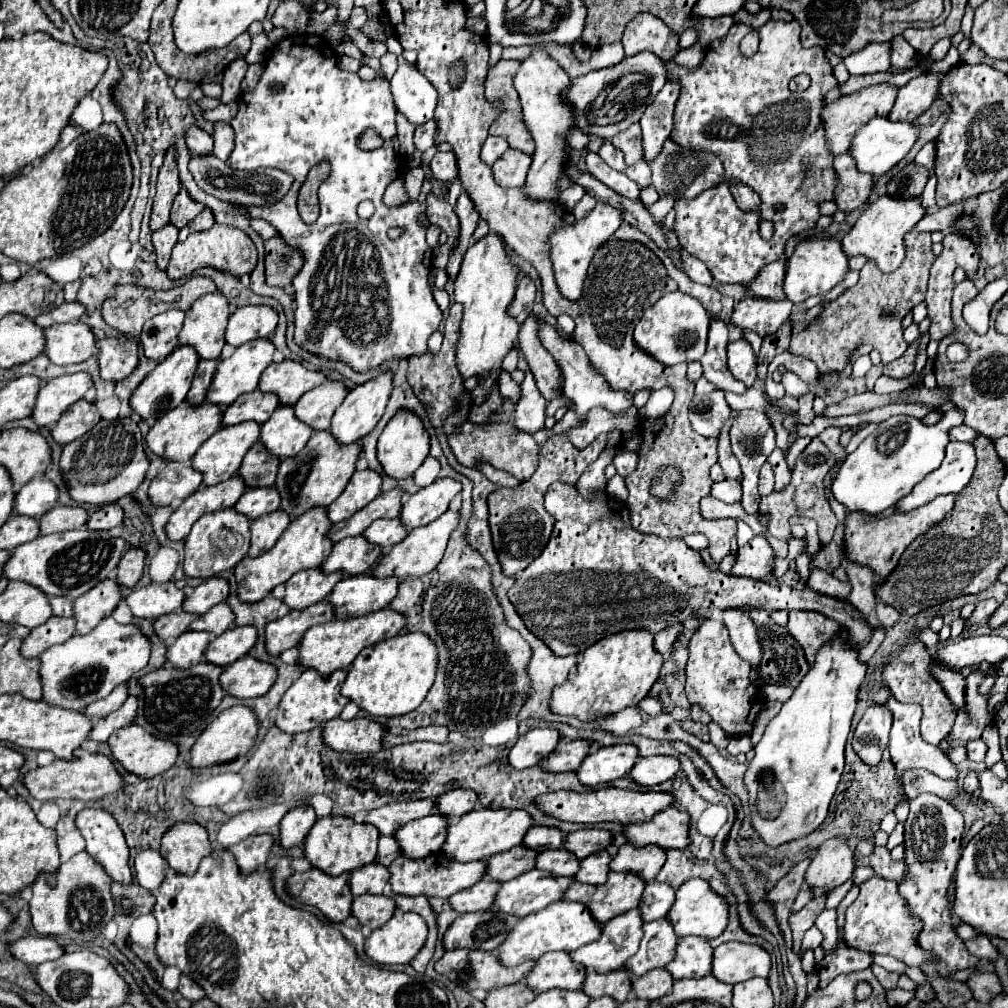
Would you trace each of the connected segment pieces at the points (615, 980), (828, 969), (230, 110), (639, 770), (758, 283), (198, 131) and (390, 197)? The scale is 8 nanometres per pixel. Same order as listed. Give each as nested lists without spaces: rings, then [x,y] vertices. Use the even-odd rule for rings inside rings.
[[[626,968],[612,970],[606,974],[598,974],[590,970],[584,980],[584,992],[590,998],[602,998],[602,996],[612,996],[618,1004],[622,1004],[628,994],[632,992],[632,980],[630,972]]]
[[[838,932],[838,948],[834,952],[828,952],[824,956],[824,960],[820,962],[820,988],[826,988],[828,982],[832,982],[838,974],[846,974],[846,972],[852,972],[856,968],[868,968],[872,966],[872,956],[866,954],[866,952],[860,952],[860,950],[854,950],[850,948],[846,942],[844,942],[844,936],[842,932]]]
[[[230,102],[230,104],[226,104],[226,106],[220,104],[220,106],[214,108],[214,110],[206,110],[206,112],[204,112],[204,118],[206,118],[206,120],[212,120],[212,122],[216,122],[216,120],[226,120],[226,122],[230,122],[236,112],[238,112],[238,104],[236,104],[236,102]]]
[[[648,756],[640,758],[630,772],[630,778],[642,786],[656,786],[666,780],[672,780],[680,770],[680,762],[674,756]]]
[[[772,262],[758,274],[758,278],[750,284],[748,292],[758,296],[758,298],[772,298],[772,300],[782,300],[784,298],[784,274],[786,274],[786,262]]]
[[[192,126],[190,130],[186,130],[186,140],[192,154],[212,154],[212,136],[202,128]]]
[[[398,178],[386,189],[383,202],[386,206],[402,204],[408,201],[408,195],[405,190],[404,178]]]

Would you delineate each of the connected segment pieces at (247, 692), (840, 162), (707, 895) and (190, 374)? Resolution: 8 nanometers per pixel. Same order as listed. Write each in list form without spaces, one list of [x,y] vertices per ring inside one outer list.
[[[244,656],[238,662],[230,664],[222,676],[222,688],[238,698],[254,698],[264,696],[278,678],[278,668],[270,662],[256,660],[252,656]]]
[[[848,152],[834,158],[834,170],[838,174],[838,188],[834,192],[838,210],[850,212],[862,208],[874,190],[872,174],[860,172],[856,168],[854,158]]]
[[[692,878],[690,882],[682,884],[676,890],[676,902],[670,910],[670,922],[674,924],[674,932],[678,934],[678,938],[684,936],[702,936],[702,938],[718,938],[726,926],[728,926],[728,912],[730,912],[730,904],[724,896],[716,894],[708,882],[704,882],[702,878]]]
[[[178,346],[178,350],[174,350],[174,354],[170,354],[168,358],[164,358],[146,378],[144,382],[134,390],[132,398],[130,398],[130,404],[134,408],[134,412],[142,418],[150,418],[150,416],[160,416],[172,408],[176,408],[188,394],[190,390],[190,382],[196,374],[196,368],[198,368],[198,354],[192,346]]]

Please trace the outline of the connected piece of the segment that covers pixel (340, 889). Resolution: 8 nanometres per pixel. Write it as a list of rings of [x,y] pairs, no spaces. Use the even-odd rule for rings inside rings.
[[[318,868],[294,872],[288,878],[288,892],[304,904],[320,908],[332,922],[344,922],[352,916],[350,874],[330,876]]]

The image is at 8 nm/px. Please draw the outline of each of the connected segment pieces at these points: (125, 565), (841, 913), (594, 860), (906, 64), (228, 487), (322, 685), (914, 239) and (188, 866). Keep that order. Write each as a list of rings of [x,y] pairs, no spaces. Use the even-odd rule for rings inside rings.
[[[130,548],[122,562],[118,564],[118,574],[116,574],[116,582],[122,586],[134,586],[142,574],[144,574],[144,566],[146,566],[146,552],[138,550],[138,548]]]
[[[853,885],[843,900],[840,902],[838,908],[836,908],[836,910],[838,910],[838,930],[842,930],[842,926],[845,924],[846,910],[848,909],[848,906],[850,906],[850,904],[856,900],[858,894],[859,887],[857,885]]]
[[[606,850],[594,852],[582,860],[582,870],[578,870],[576,880],[584,884],[604,884],[606,876],[610,872],[610,860],[612,856]]]
[[[894,38],[894,54],[892,54],[892,66],[894,68],[900,68],[900,70],[906,70],[906,68],[914,68],[918,64],[918,54],[916,50],[902,38]]]
[[[238,474],[222,484],[214,486],[202,486],[192,496],[188,496],[180,508],[170,516],[166,524],[166,534],[170,540],[182,540],[190,534],[192,524],[208,512],[214,512],[218,508],[234,506],[238,498],[246,492],[246,482],[238,478]]]
[[[310,668],[304,670],[302,676],[288,688],[288,692],[284,694],[280,706],[278,706],[278,716],[276,716],[276,726],[282,732],[288,734],[298,734],[298,732],[308,732],[316,726],[324,726],[328,720],[338,718],[340,712],[344,710],[344,706],[350,702],[348,698],[344,698],[340,694],[340,688],[346,680],[346,670],[334,670],[328,676],[318,674],[318,670]]]
[[[912,230],[906,234],[906,258],[898,270],[886,274],[874,262],[866,262],[860,270],[858,284],[836,300],[822,302],[822,312],[802,332],[792,336],[790,352],[810,358],[820,374],[844,370],[850,354],[864,344],[870,344],[882,354],[882,364],[904,356],[910,344],[902,338],[902,318],[924,300],[928,272],[934,262],[930,246],[930,232]]]
[[[176,822],[174,826],[170,826],[164,836],[162,836],[162,848],[160,854],[168,860],[168,864],[176,870],[176,872],[194,872],[198,868],[198,862],[204,858],[204,854],[208,854],[212,850],[210,840],[206,830],[200,824],[194,822]]]

